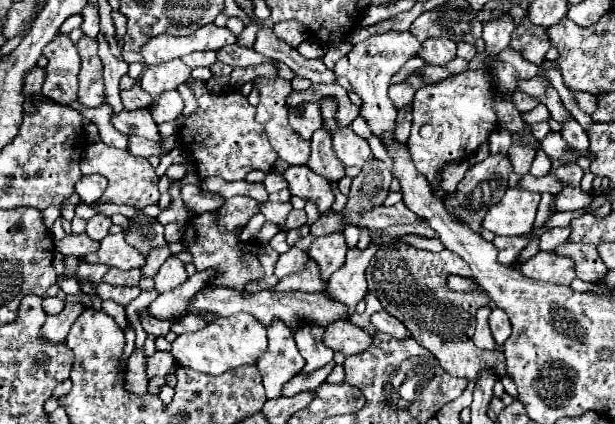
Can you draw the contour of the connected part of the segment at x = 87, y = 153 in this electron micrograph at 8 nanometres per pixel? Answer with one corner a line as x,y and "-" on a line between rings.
104,142
88,146
82,154
80,170
82,170
82,174
94,174
94,172
102,174
108,180
108,188
104,190
102,198
98,202
94,202
94,206
104,204
104,202
112,202
112,204
128,204
134,208
144,208
150,204
158,204
158,200
160,200
158,176
156,176
152,164
144,158
136,158
136,156
128,154
126,150
110,148

